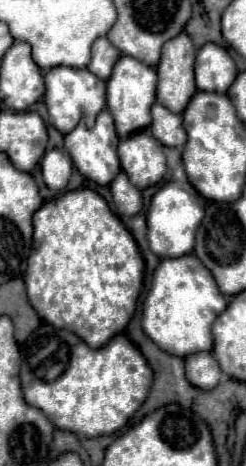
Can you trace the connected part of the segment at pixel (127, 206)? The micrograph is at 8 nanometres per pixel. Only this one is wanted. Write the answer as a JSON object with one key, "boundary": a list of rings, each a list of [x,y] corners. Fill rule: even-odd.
{"boundary":[[[124,172],[116,176],[116,180],[110,184],[112,200],[116,206],[116,212],[120,216],[136,216],[142,210],[142,194],[140,190],[128,180]]]}

